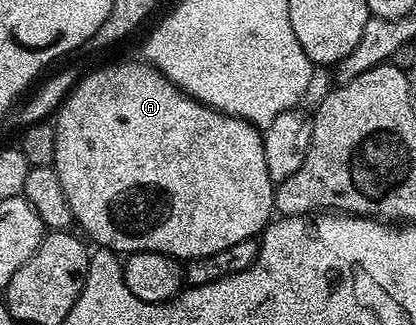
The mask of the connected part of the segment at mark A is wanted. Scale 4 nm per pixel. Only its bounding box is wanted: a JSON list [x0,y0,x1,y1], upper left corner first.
[53,62,275,260]

